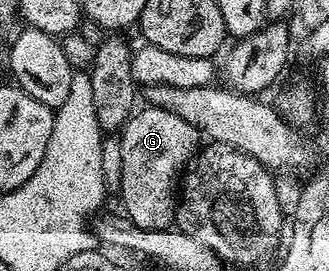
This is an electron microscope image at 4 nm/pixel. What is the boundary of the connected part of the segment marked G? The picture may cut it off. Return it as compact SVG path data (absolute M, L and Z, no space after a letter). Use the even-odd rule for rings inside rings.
M150 105L144 108L132 114L119 135L121 185L117 195L123 198L122 210L133 225L165 231L174 224L181 176L200 150L201 136L196 127L189 125L189 121L181 121L177 113Z

